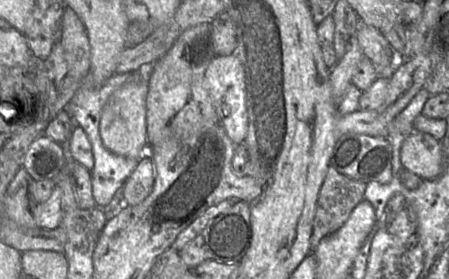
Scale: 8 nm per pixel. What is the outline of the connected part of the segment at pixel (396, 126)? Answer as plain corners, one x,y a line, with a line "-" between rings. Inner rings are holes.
422,88
390,125
390,131
386,139
392,147
392,167
395,178
393,183
402,184
399,177
399,173
403,168
401,163
401,145
404,139
412,132
414,119
421,114
429,96
429,93

